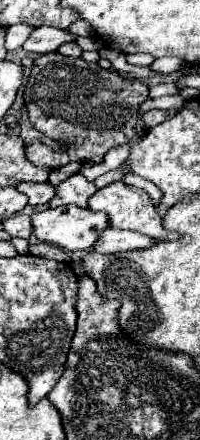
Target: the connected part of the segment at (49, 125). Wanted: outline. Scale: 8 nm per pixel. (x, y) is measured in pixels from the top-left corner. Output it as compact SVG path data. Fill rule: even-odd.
M60 53L40 55L32 65L24 91L28 117L34 129L42 131L52 141L68 144L64 145L68 149L55 151L35 140L26 146L28 161L48 169L60 169L70 161L102 163L112 147L126 145L146 131L140 105L148 99L148 89L148 83L126 79L116 71L102 69L98 63L70 59Z

